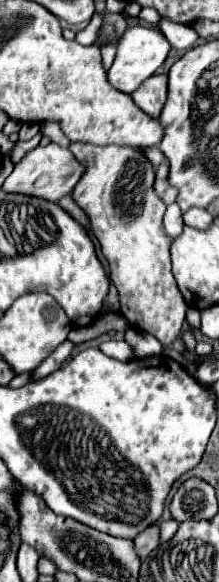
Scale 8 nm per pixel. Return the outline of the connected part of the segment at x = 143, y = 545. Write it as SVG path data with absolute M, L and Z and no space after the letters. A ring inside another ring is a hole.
M151 525L147 527L139 537L133 539L135 549L139 553L141 559L145 559L155 547L159 547L159 525Z

